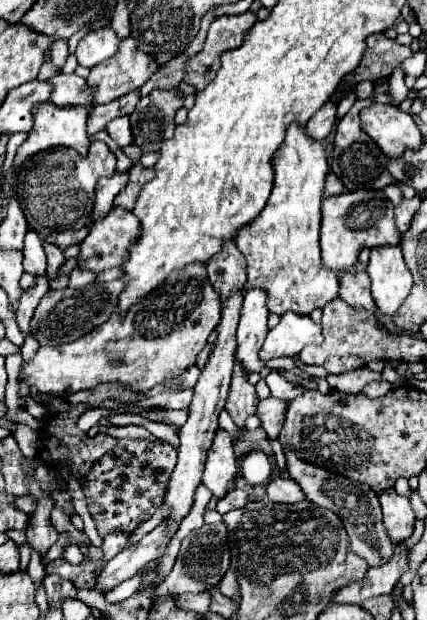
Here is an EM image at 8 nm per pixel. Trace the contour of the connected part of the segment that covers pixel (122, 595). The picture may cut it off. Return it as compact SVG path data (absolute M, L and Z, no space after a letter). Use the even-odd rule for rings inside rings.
M138 573L136 574L136 576L129 578L128 580L125 580L113 590L107 592L104 595L105 599L108 603L111 604L126 600L138 590L141 583L141 573Z

